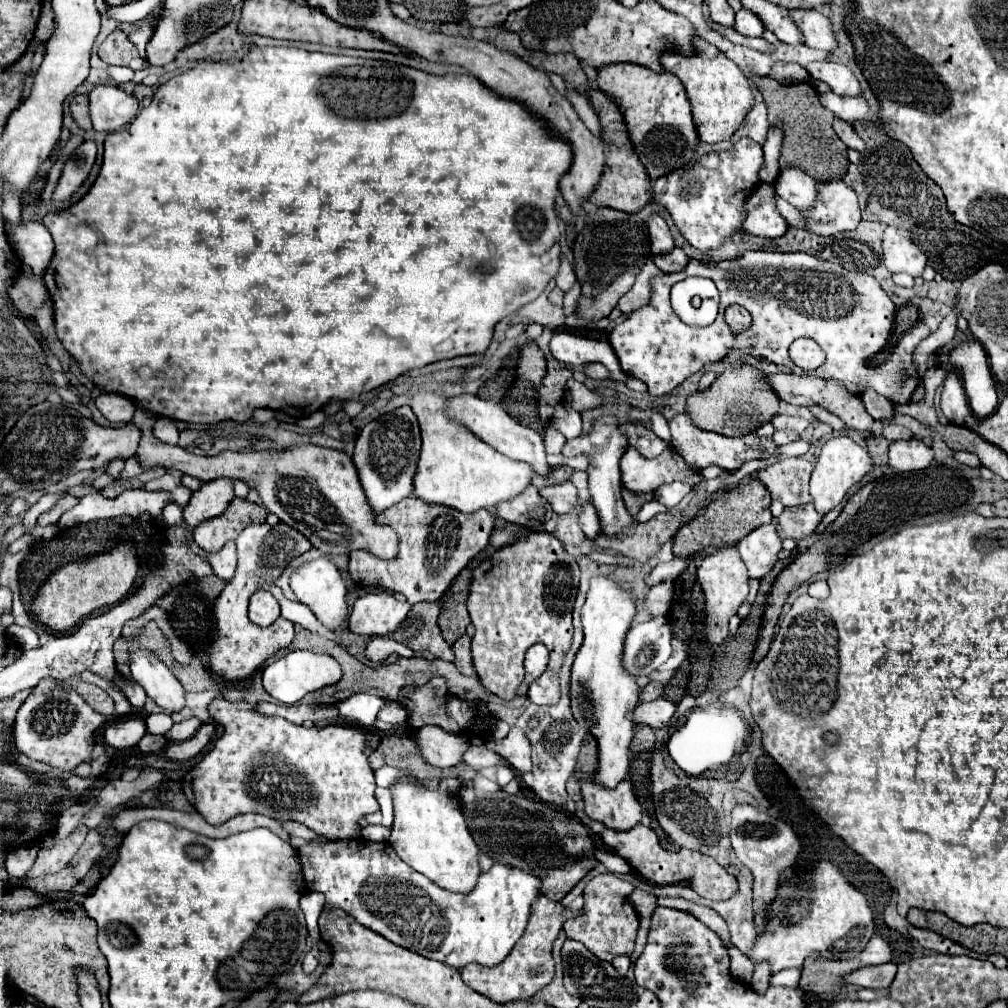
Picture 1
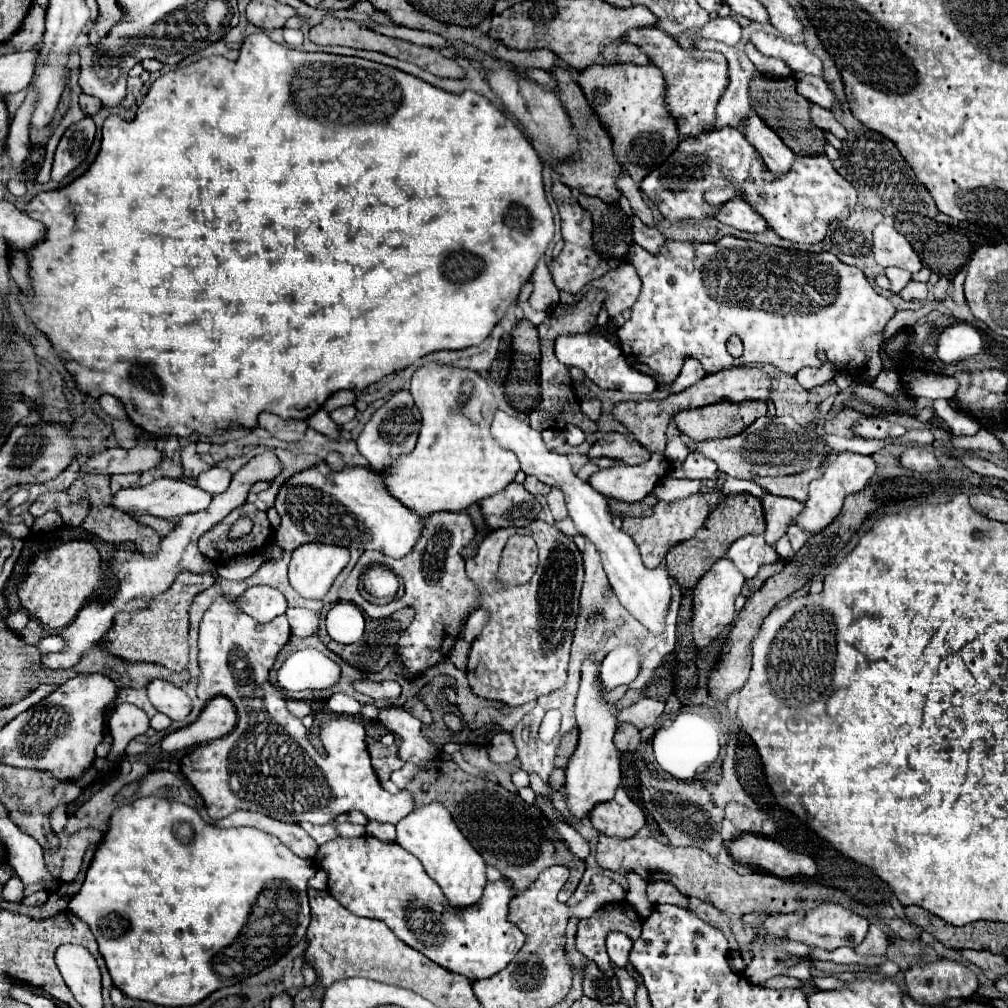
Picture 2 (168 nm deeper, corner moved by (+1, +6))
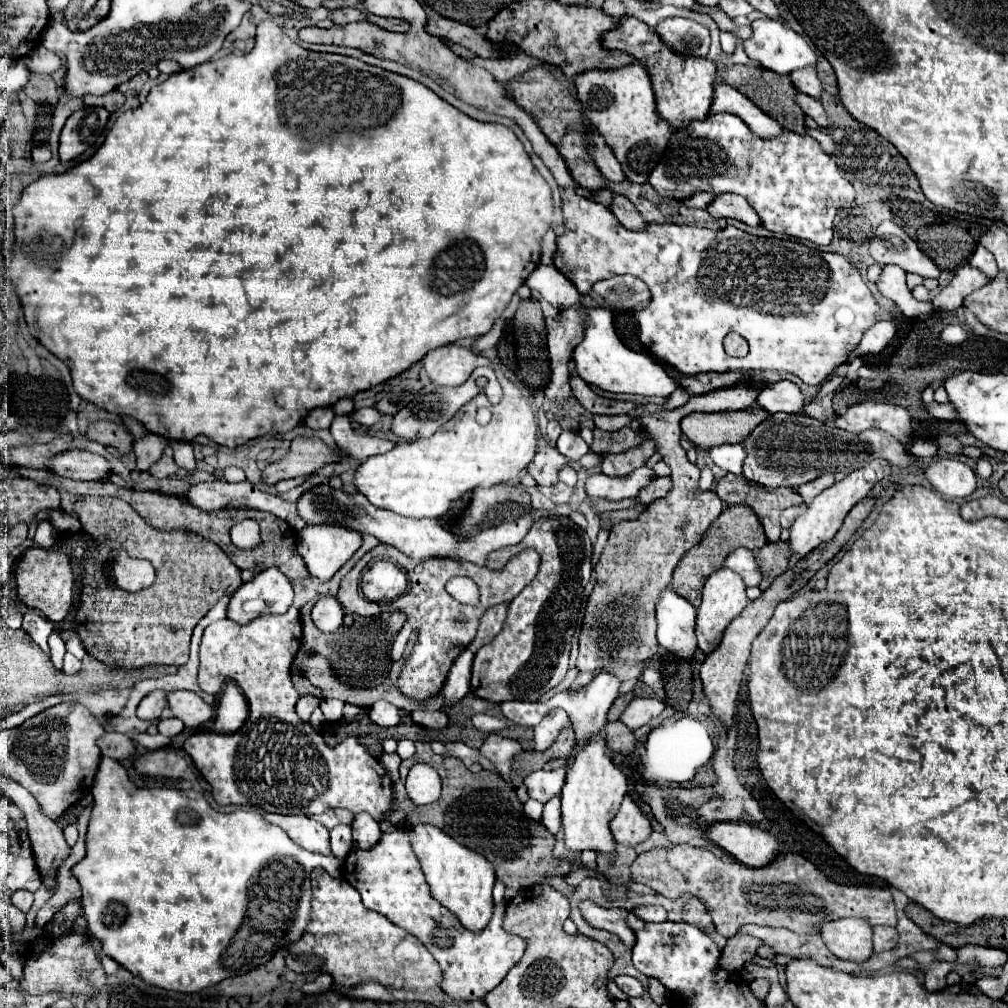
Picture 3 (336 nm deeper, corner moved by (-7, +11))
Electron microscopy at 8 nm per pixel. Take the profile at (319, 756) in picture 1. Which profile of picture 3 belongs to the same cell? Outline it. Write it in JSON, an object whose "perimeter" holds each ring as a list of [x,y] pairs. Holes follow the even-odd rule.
{"perimeter":[[[290,607],[286,615],[280,615],[280,625],[278,625],[278,617],[276,615],[262,615],[262,617],[254,619],[252,623],[248,623],[246,627],[238,627],[238,623],[230,623],[230,619],[222,619],[222,621],[216,621],[212,625],[208,625],[204,629],[202,643],[200,643],[200,673],[198,673],[200,689],[204,693],[222,693],[226,681],[234,681],[242,689],[242,693],[246,695],[250,713],[248,713],[248,721],[234,733],[194,733],[194,735],[190,735],[184,741],[184,751],[192,757],[192,761],[198,767],[198,771],[212,785],[212,795],[214,795],[216,803],[220,803],[220,805],[256,805],[256,807],[260,807],[260,809],[264,809],[268,813],[286,813],[286,815],[318,815],[318,813],[324,813],[328,809],[342,807],[342,809],[350,809],[354,813],[368,811],[374,819],[380,819],[382,815],[386,815],[386,811],[390,811],[390,801],[392,801],[392,783],[390,783],[390,777],[384,771],[384,767],[374,757],[370,757],[370,753],[358,743],[358,737],[346,737],[340,745],[328,747],[324,743],[322,735],[316,733],[314,727],[304,723],[294,711],[294,705],[296,705],[300,695],[294,689],[294,683],[292,683],[292,677],[290,677],[290,665],[292,665],[292,659],[298,653],[300,643],[302,643],[302,621],[300,621],[300,611],[296,607]]]}

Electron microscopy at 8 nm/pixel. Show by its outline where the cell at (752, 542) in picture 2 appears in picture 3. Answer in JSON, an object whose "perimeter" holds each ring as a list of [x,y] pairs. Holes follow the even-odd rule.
{"perimeter":[[[736,549],[736,551],[732,551],[726,557],[724,567],[732,569],[734,573],[738,573],[744,579],[746,587],[754,587],[762,579],[762,575],[758,571],[758,565],[754,563],[754,551],[748,551],[748,549]]]}

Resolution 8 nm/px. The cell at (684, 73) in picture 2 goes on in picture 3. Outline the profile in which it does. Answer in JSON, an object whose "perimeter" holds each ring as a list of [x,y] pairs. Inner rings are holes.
{"perimeter":[[[622,17],[618,19],[618,27],[602,33],[600,37],[602,47],[606,49],[616,49],[634,55],[634,59],[646,67],[652,89],[654,89],[654,99],[656,99],[656,113],[670,123],[670,127],[686,127],[686,123],[694,119],[706,119],[710,113],[710,103],[714,95],[714,79],[716,79],[716,65],[710,63],[708,59],[702,57],[678,57],[674,55],[660,39],[654,35],[652,27],[640,23],[638,19]]]}

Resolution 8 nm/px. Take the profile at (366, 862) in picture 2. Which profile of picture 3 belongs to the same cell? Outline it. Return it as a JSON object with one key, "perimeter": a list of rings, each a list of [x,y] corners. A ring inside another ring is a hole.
{"perimeter":[[[404,831],[384,833],[382,841],[366,851],[350,851],[344,861],[344,877],[352,887],[358,889],[362,903],[368,909],[384,915],[390,923],[406,929],[410,935],[424,943],[424,947],[434,955],[442,969],[442,991],[454,1001],[484,999],[484,995],[498,987],[506,973],[524,955],[524,939],[502,929],[504,905],[494,907],[492,921],[484,931],[472,933],[466,931],[458,919],[454,919],[454,915],[450,915],[450,911],[446,911],[436,899],[432,899],[418,857],[414,855]]]}

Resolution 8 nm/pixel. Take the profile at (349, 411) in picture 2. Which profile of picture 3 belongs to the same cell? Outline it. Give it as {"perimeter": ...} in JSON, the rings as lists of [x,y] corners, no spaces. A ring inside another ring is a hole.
{"perimeter":[[[364,407],[364,409],[360,409],[360,411],[354,411],[352,415],[354,415],[354,419],[356,419],[358,423],[362,423],[362,425],[366,425],[366,427],[372,427],[372,425],[376,425],[376,423],[382,419],[382,413],[376,411],[374,407]]]}

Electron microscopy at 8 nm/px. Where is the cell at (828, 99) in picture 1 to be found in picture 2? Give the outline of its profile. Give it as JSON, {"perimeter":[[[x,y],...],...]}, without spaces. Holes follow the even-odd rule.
{"perimeter":[[[796,74],[796,88],[798,88],[798,92],[806,98],[806,100],[810,100],[812,104],[818,104],[818,106],[822,106],[822,108],[828,108],[828,110],[832,110],[832,106],[834,106],[834,102],[836,102],[836,96],[834,96],[834,92],[830,90],[830,86],[828,86],[828,82],[824,82],[822,78],[818,78],[818,76],[808,76],[808,74]]]}

